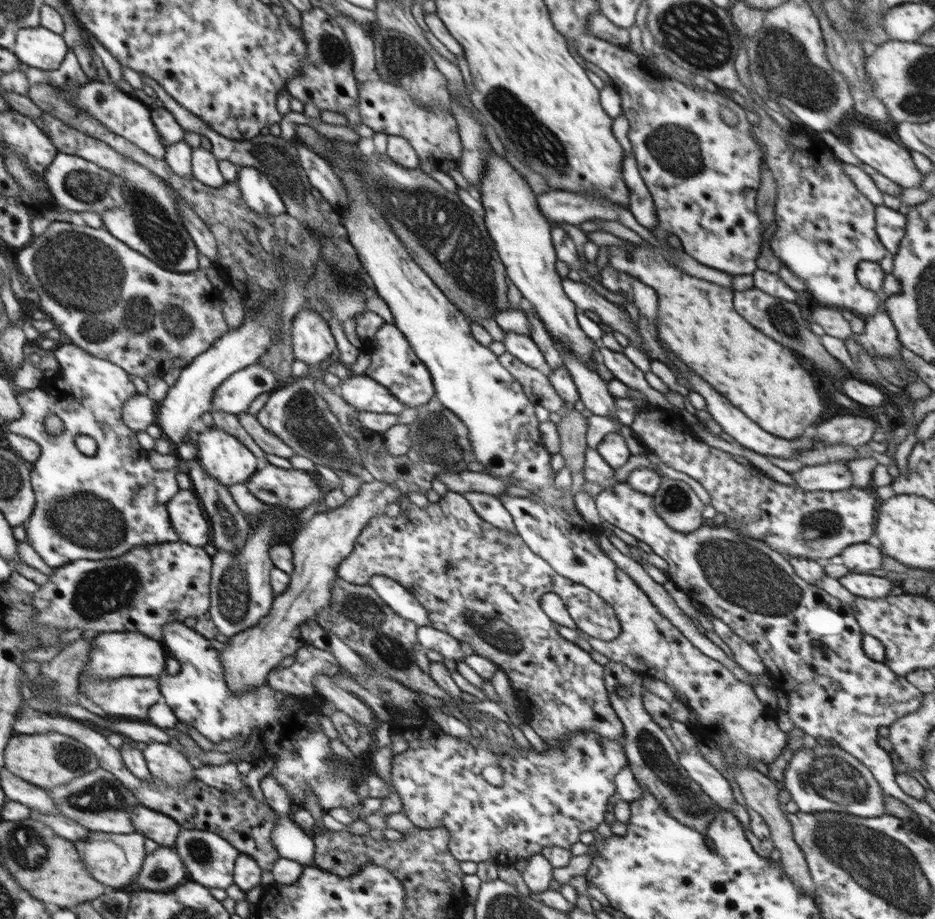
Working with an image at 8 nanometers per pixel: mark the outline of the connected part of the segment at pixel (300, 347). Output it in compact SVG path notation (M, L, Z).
M312 310L298 312L293 319L292 350L295 360L326 371L330 356L337 352L328 322Z

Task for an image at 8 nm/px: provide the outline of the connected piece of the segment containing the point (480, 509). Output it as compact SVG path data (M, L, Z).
M465 492L464 498L472 505L476 514L493 527L506 532L517 533L512 515L506 510L500 498L484 492Z

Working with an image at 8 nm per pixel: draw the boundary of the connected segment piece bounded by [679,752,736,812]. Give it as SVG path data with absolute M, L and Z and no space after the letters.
M696 752L680 753L679 761L691 780L696 782L716 805L726 811L732 811L732 805L736 803L732 788L728 780L712 764Z

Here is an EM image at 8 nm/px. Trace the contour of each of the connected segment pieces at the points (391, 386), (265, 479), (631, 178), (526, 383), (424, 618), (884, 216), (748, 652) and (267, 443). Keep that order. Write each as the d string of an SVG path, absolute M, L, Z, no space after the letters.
M382 324L382 327L364 342L363 351L370 356L370 366L366 368L365 376L372 378L378 385L388 389L405 406L417 407L426 404L435 396L432 376L426 366L412 351L408 340L402 332L396 328L395 324Z
M268 463L257 467L246 486L256 498L266 504L300 510L324 500L328 492L318 484L316 474L294 468L284 470Z
M625 154L622 161L622 168L623 179L629 190L628 209L642 226L652 231L659 223L655 202L639 173L635 157Z
M504 353L499 356L500 365L508 370L511 376L514 376L526 396L538 406L543 406L549 412L559 413L566 405L566 402L558 396L558 393L552 387L546 375L542 374L536 368L530 368L518 360L514 355Z
M376 574L368 582L368 586L402 618L410 619L419 627L431 626L427 610L418 599L407 592L400 584L387 576Z
M885 205L875 206L876 232L888 254L898 252L901 240L906 232L906 215Z
M714 618L712 622L713 630L729 646L734 655L734 661L740 667L751 674L757 675L762 674L766 670L765 664L753 646L742 640L740 636L736 636L732 629L727 624L724 624L721 619Z
M247 411L241 412L237 414L237 419L264 453L284 457L285 459L296 455L292 451L292 448L286 445L286 442L276 437L276 434L272 434L272 432L266 430L252 414Z

